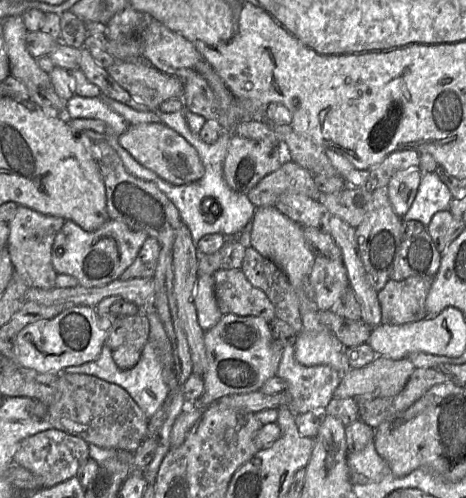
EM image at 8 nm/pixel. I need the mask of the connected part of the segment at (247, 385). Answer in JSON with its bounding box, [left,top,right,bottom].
[190,314,282,409]

